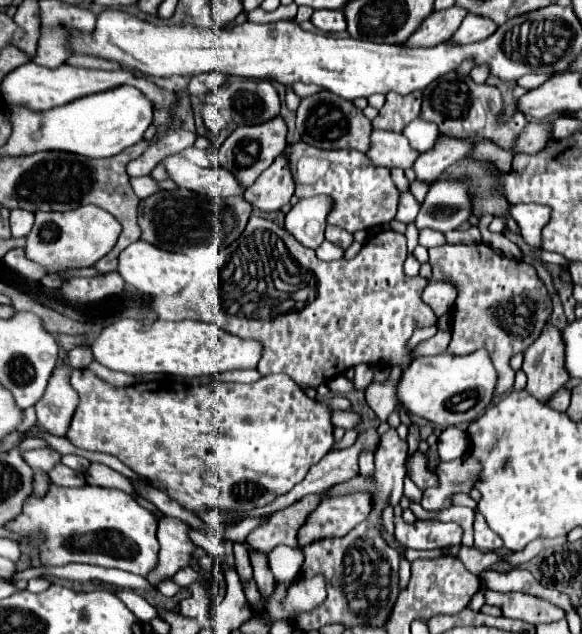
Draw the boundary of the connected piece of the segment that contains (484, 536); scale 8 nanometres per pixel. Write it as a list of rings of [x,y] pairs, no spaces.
[[[483,516],[475,518],[475,546],[479,550],[497,550],[503,546],[503,540],[487,526]]]

